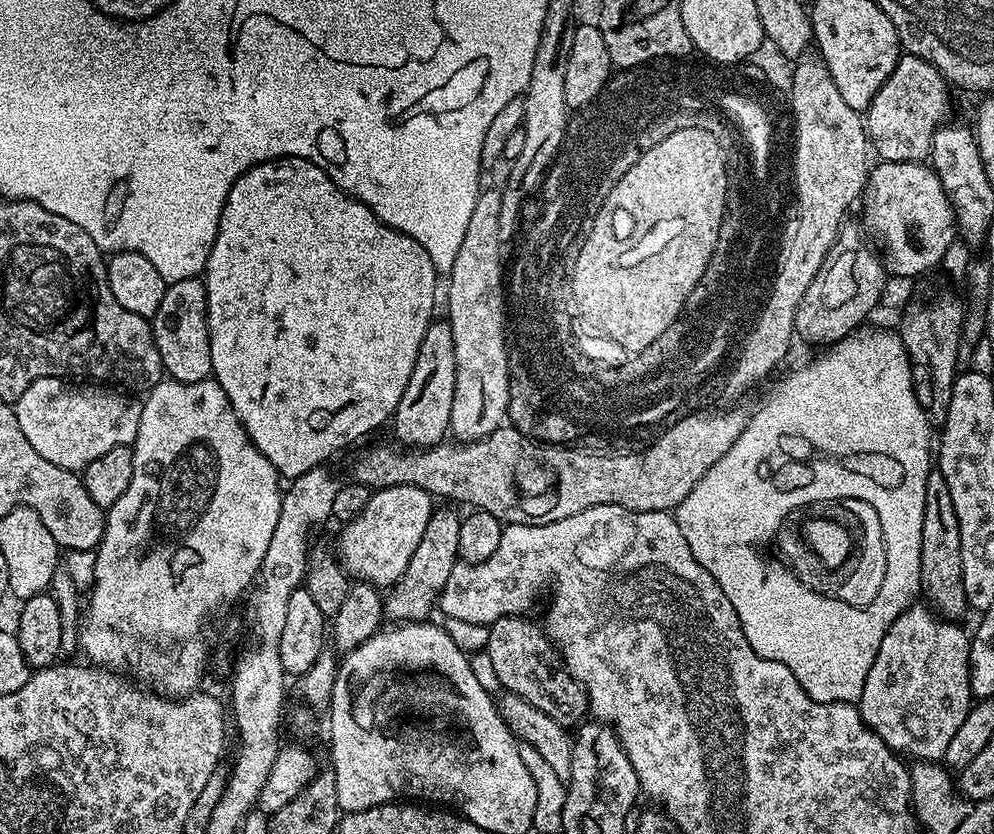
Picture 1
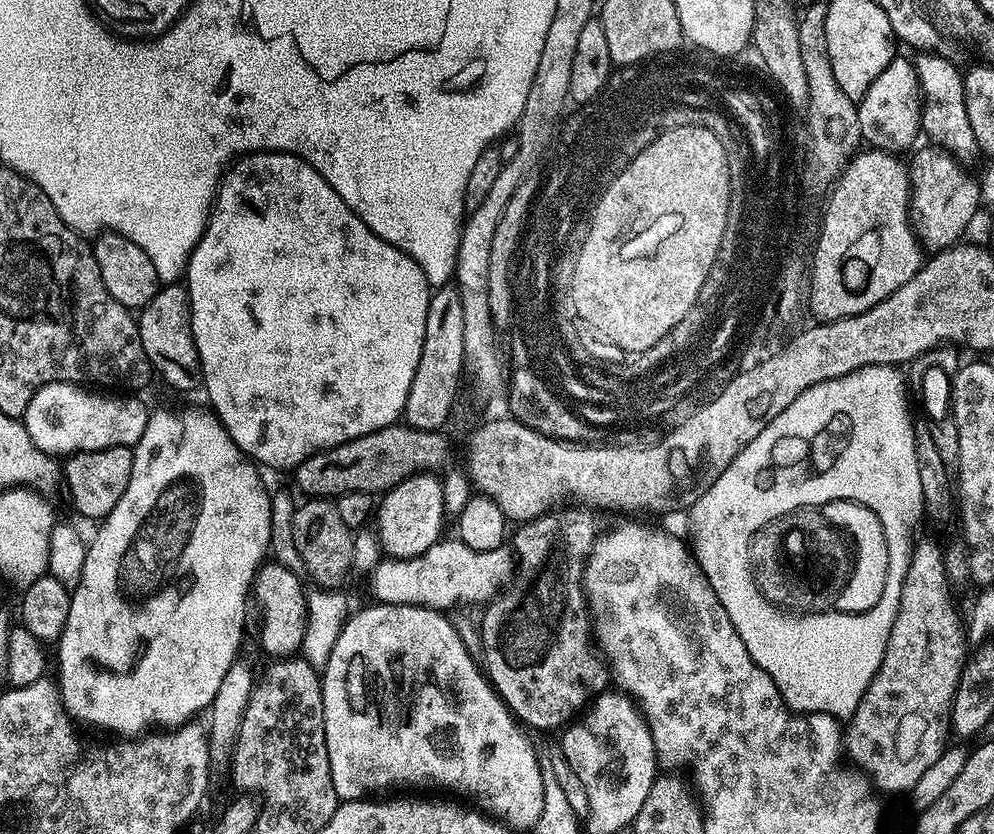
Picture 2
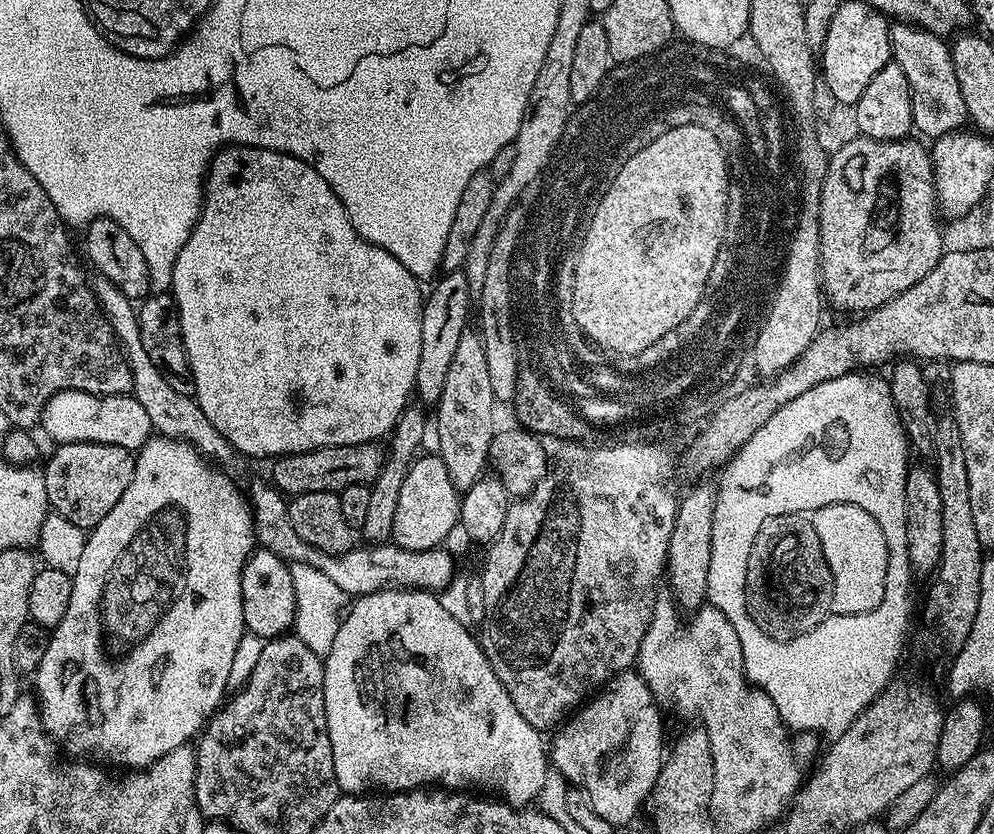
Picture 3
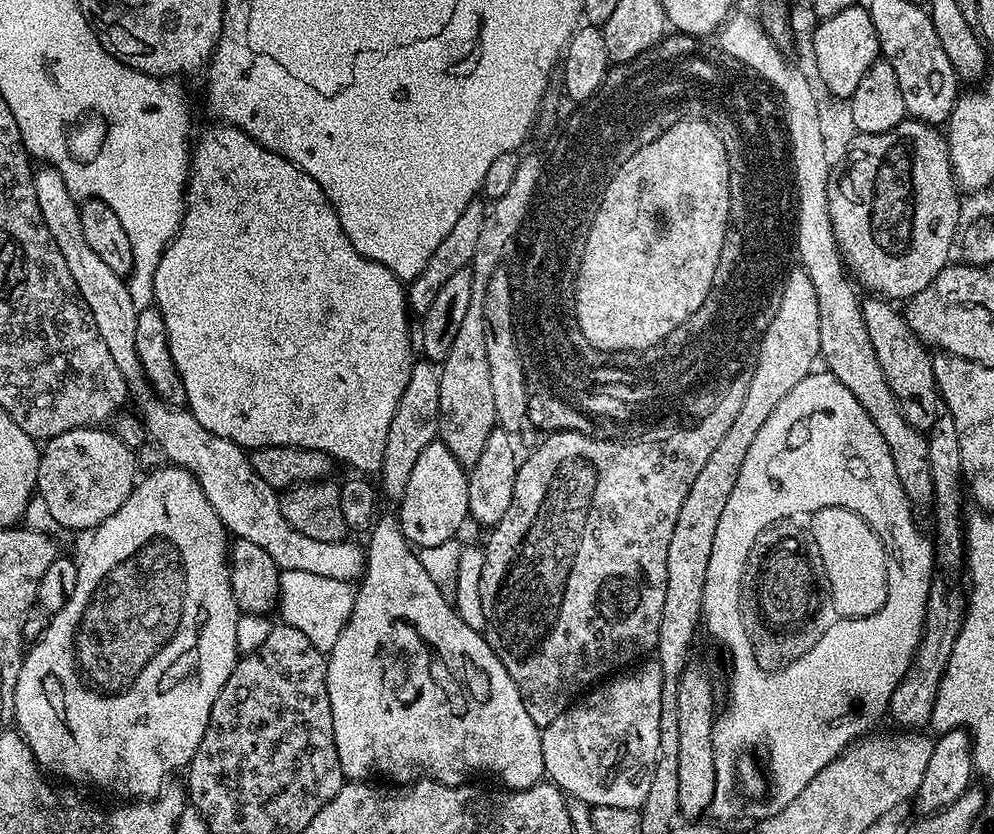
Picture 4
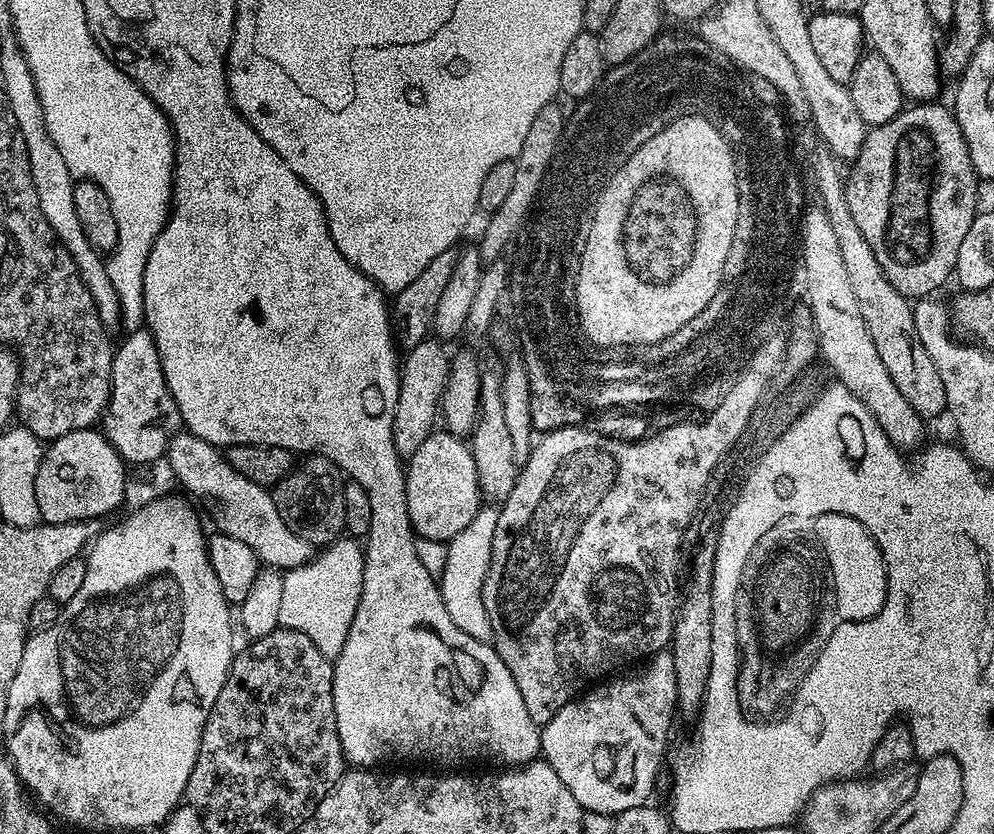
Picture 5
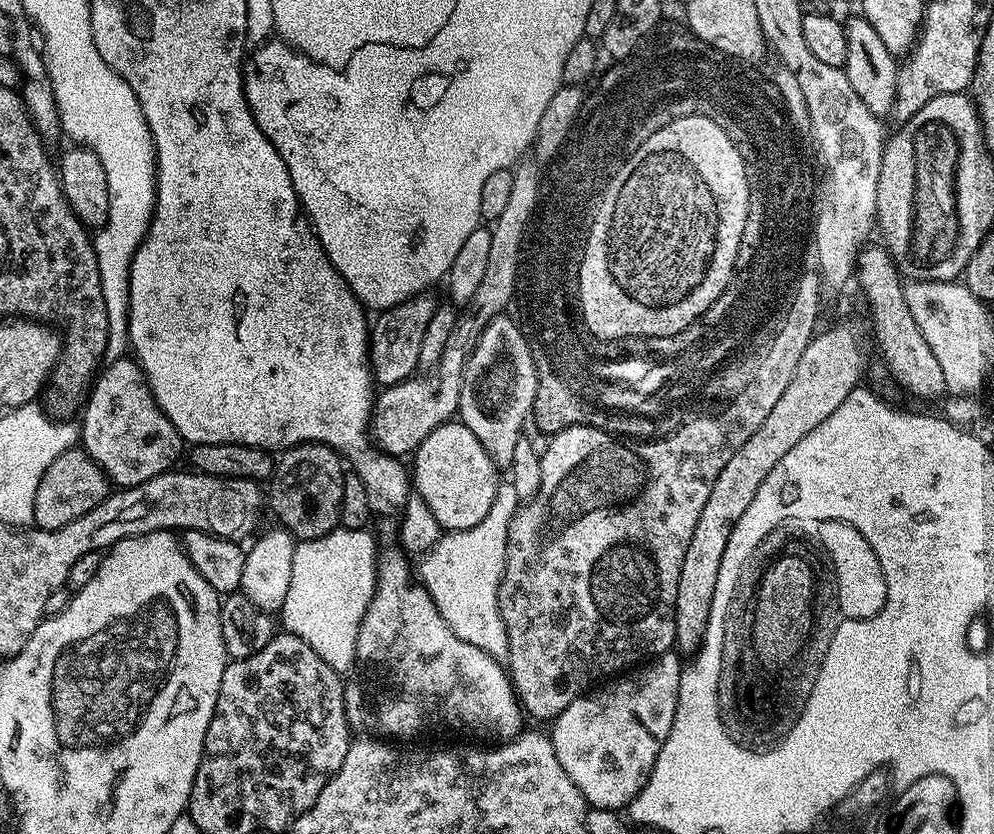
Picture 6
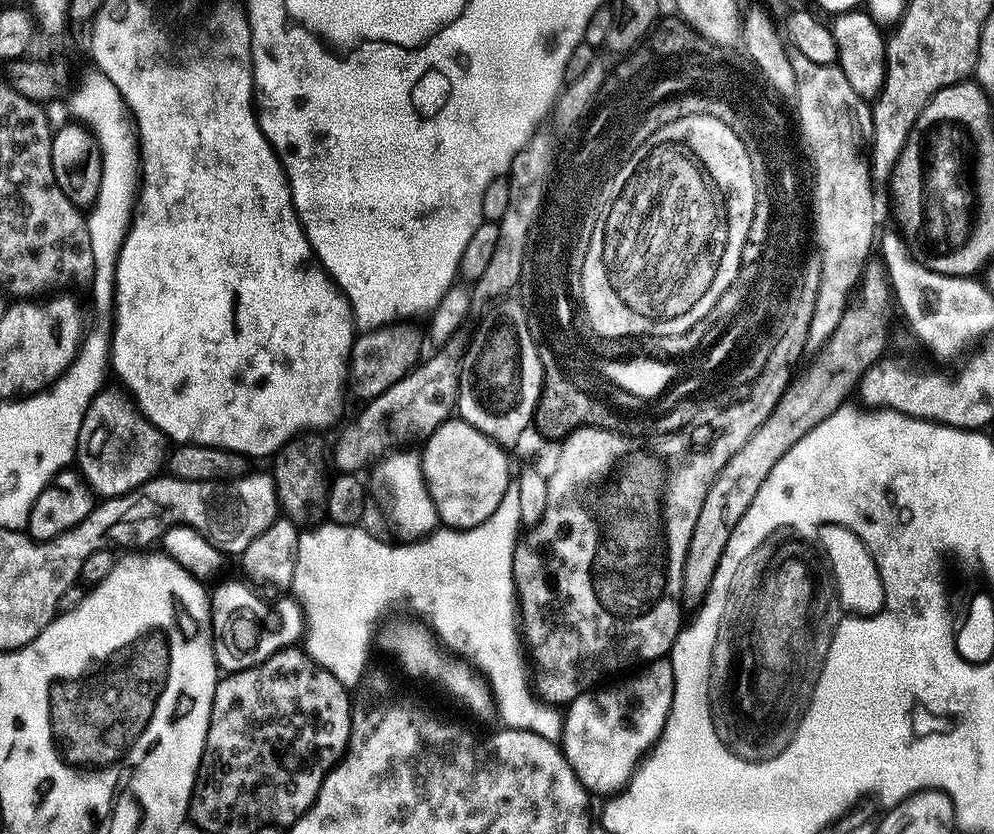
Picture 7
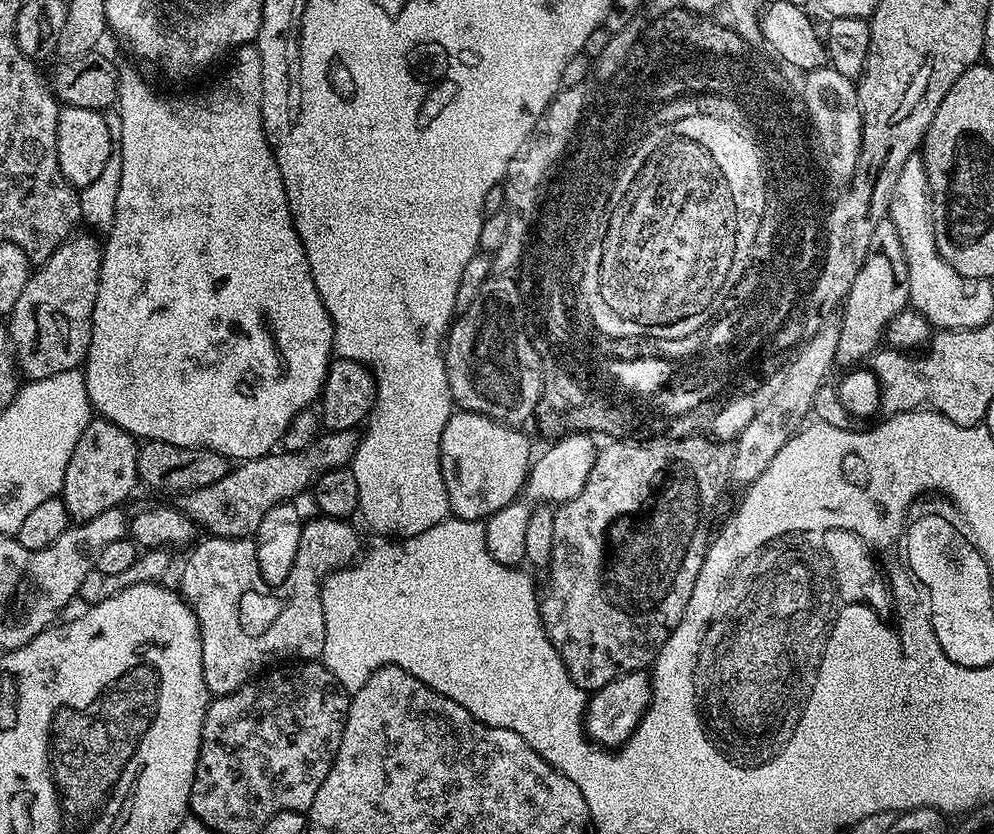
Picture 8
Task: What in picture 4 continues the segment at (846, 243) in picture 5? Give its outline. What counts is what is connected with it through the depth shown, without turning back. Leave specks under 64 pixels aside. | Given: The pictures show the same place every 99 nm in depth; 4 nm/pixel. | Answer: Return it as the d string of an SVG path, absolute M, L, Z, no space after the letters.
M868 298L863 301L864 321L870 334L870 342L878 354L878 366L894 390L894 398L910 426L928 434L934 427L937 416L942 412L942 397L936 387L936 375L932 369L933 353L910 330L904 313L895 303L884 298Z

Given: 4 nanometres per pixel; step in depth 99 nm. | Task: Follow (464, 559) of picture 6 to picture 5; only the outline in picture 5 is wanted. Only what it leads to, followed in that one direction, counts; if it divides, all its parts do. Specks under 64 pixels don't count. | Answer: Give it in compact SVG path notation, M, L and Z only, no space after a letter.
M484 506L480 513L453 540L447 541L448 557L444 573L438 578L440 593L446 602L446 610L450 610L450 618L458 630L470 634L470 638L478 638L485 642L492 639L490 614L486 614L486 606L482 602L482 586L486 578L486 570L490 566L490 554L494 542L494 526L498 526L499 507Z

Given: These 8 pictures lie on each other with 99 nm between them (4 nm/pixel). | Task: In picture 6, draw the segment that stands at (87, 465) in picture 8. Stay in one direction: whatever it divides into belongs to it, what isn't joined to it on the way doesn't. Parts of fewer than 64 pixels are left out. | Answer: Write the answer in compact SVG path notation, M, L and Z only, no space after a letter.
M127 359L114 361L108 369L105 367L95 377L82 404L84 421L79 421L78 424L78 440L84 453L104 471L105 476L117 489L133 488L158 474L169 471L175 465L172 463L179 458L180 447L182 447L178 430L156 404L152 391L148 388L148 381L140 370L140 365L135 359Z

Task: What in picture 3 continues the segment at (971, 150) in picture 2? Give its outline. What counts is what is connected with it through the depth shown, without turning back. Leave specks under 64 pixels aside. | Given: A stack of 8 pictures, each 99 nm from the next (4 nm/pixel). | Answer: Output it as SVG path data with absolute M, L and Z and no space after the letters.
M907 22L891 25L892 60L902 66L912 99L912 127L921 137L945 136L963 129L968 111L962 102L962 90L958 90L958 78L954 75L952 49L941 37L925 28Z

